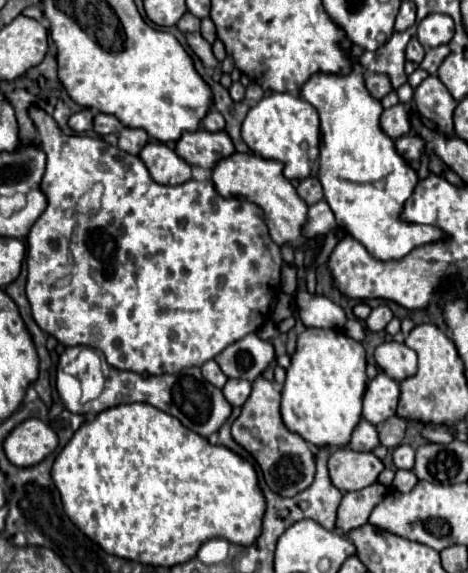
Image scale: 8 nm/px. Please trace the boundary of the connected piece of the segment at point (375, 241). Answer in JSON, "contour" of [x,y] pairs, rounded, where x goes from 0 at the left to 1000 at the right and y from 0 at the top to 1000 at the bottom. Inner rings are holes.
{"contour":[[[750,99],[750,124],[741,131],[673,127],[660,134],[660,141],[652,141],[639,155],[639,169],[660,176],[682,197],[682,316],[694,333],[694,351],[716,372],[720,393],[733,396],[741,410],[780,428],[780,435],[810,455],[848,455],[874,445],[887,431],[955,417],[955,407],[934,396],[857,386],[865,351],[887,333],[895,309],[887,295],[874,291],[874,284],[848,267],[844,246],[814,225],[810,204],[818,197],[818,183],[780,155],[776,117],[759,99]]]}

